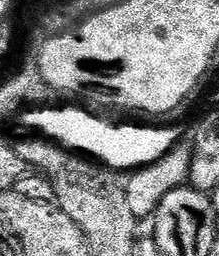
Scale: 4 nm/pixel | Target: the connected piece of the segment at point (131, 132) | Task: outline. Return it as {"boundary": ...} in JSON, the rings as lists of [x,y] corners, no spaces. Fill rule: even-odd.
{"boundary":[[[65,106],[62,110],[49,109],[30,108],[20,115],[19,121],[29,129],[26,131],[40,132],[46,139],[80,152],[117,172],[132,172],[149,166],[179,141],[179,135],[173,126],[116,126],[113,122],[104,122],[103,119],[96,118],[85,110],[76,110],[73,106]]]}

